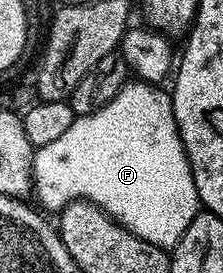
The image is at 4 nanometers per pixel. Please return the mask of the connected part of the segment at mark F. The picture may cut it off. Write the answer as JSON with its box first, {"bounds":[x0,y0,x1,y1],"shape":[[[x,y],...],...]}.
{"bounds":[32,80,199,252],"shape":[[[130,80],[115,100],[95,112],[77,116],[59,140],[36,147],[32,193],[41,201],[40,209],[60,212],[72,202],[90,202],[144,242],[160,246],[166,252],[172,251],[199,213],[199,199],[193,169],[175,120],[173,100],[163,90],[160,85]]]}

